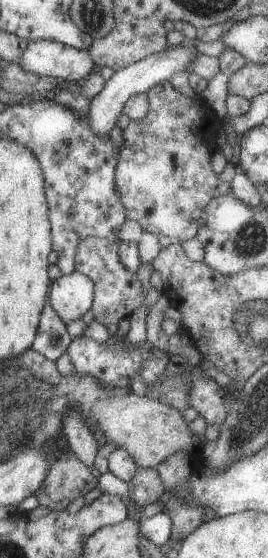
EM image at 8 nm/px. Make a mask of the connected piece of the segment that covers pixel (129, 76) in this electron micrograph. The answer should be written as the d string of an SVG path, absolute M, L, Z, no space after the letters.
M169 46L163 52L149 54L125 68L119 68L104 82L100 93L97 93L91 100L88 108L89 128L97 134L97 136L108 136L116 123L117 117L121 114L123 103L137 93L146 94L147 90L159 82L168 81L173 74L177 72L185 72L187 66L191 64L191 60L197 56L199 52L192 46Z

